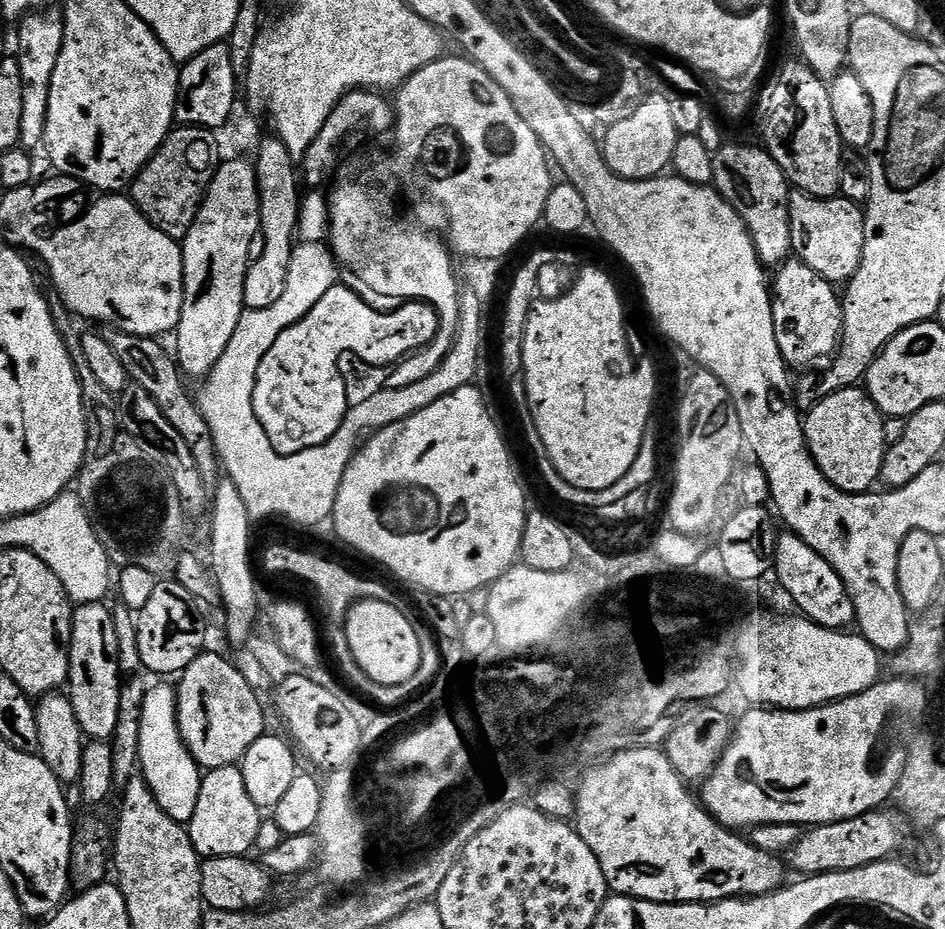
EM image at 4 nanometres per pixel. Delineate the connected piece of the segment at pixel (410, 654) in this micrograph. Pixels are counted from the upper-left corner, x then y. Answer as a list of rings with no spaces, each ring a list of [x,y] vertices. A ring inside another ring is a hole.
[[[359,600],[348,612],[342,624],[342,630],[348,636],[350,650],[354,650],[354,658],[358,662],[358,666],[362,666],[364,673],[382,686],[398,686],[411,682],[422,662],[420,636],[416,633],[416,628],[412,623],[413,621],[409,617],[401,614],[399,608],[390,606],[384,600]]]

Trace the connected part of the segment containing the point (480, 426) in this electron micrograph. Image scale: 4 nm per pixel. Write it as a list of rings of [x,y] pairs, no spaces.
[[[476,386],[454,390],[446,398],[438,398],[430,406],[410,414],[404,420],[394,422],[390,426],[373,432],[361,443],[357,453],[346,466],[346,474],[342,474],[342,486],[338,486],[338,498],[334,502],[334,510],[330,517],[330,524],[336,527],[336,532],[356,552],[377,560],[384,568],[389,568],[400,580],[413,584],[416,588],[425,588],[425,593],[434,596],[471,597],[472,592],[487,589],[496,580],[506,574],[509,568],[517,563],[520,547],[522,546],[522,532],[524,523],[530,511],[529,505],[524,505],[524,488],[512,469],[512,456],[504,445],[504,436],[496,425],[494,417],[488,413],[488,404]]]

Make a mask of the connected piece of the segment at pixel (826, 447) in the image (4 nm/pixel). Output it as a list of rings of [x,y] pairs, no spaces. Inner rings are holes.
[[[863,387],[843,388],[820,400],[803,417],[804,437],[822,474],[844,492],[867,492],[880,480],[884,465],[885,417]]]

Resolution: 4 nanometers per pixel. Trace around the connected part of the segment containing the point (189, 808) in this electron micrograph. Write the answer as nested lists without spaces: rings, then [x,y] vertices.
[[[153,687],[146,694],[142,710],[142,734],[140,735],[139,771],[153,792],[158,806],[177,821],[186,826],[194,818],[194,809],[198,806],[202,769],[190,754],[186,742],[180,733],[178,714],[176,713],[176,688]]]

